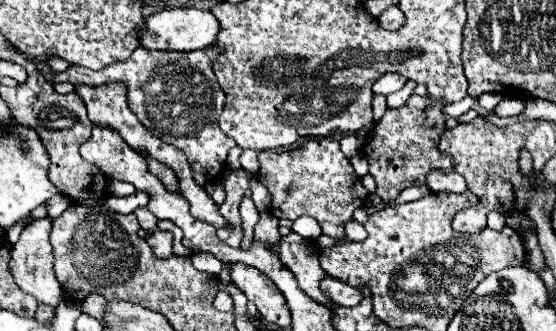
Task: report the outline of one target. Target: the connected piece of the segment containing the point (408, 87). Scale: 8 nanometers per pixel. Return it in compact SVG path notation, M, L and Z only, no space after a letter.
M407 81L405 87L403 87L399 93L387 95L387 105L389 105L389 107L401 107L401 105L405 105L405 101L411 97L411 93L413 93L415 87L417 87L415 81Z

